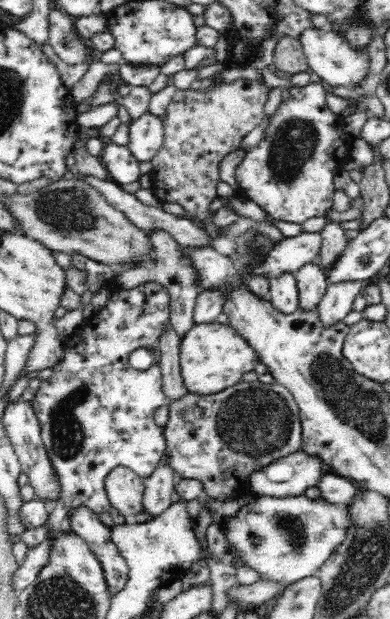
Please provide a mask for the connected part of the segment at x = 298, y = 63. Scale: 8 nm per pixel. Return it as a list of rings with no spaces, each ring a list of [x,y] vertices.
[[[289,36],[280,40],[276,45],[273,63],[278,70],[284,71],[286,76],[302,73],[302,71],[309,72],[311,69],[302,51],[299,39],[292,39]]]

